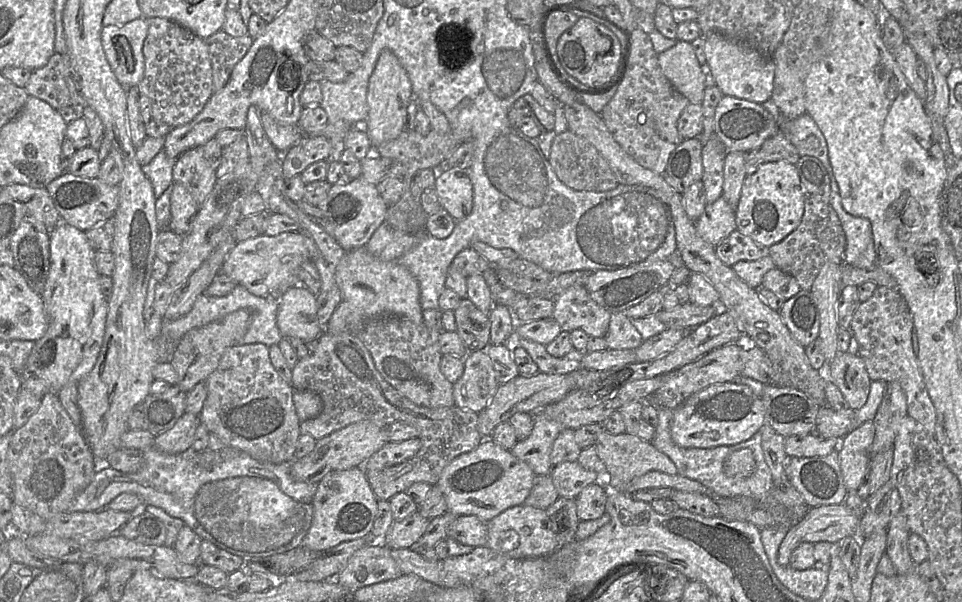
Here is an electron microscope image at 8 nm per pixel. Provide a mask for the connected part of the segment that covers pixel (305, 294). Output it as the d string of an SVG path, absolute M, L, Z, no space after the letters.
M305 286L287 289L278 299L277 326L284 338L297 337L307 343L318 338L324 328L318 322L315 295Z

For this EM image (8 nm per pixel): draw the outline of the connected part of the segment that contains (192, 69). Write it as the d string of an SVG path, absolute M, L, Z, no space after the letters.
M159 17L145 18L148 23L148 35L143 45L145 70L138 85L140 96L147 96L152 102L152 118L162 121L171 128L192 121L213 96L212 66L208 48L204 39L193 34L183 26Z

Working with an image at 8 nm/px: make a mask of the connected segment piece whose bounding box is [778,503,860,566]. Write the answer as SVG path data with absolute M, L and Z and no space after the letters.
M844 503L811 508L797 524L788 528L778 551L778 562L789 565L792 551L802 542L829 542L837 544L842 539L858 535L860 518Z

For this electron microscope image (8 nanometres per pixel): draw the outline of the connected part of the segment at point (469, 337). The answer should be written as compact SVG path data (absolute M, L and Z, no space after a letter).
M462 298L454 310L457 330L469 351L485 350L490 342L489 314L480 311L471 300Z

